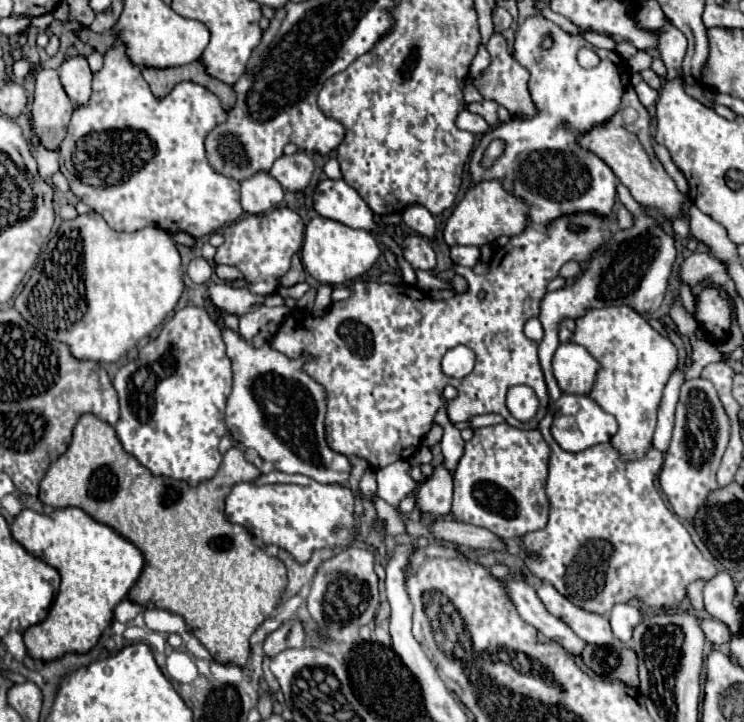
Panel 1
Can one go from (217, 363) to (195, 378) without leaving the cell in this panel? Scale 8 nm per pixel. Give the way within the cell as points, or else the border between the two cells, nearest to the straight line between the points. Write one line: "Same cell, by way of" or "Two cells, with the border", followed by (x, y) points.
Same cell, by way of (201, 368)

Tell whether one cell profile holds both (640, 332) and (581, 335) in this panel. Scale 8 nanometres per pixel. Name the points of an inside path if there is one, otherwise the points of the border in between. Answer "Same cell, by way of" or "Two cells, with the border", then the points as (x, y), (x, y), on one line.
Same cell, by way of (625, 342), (614, 345)

